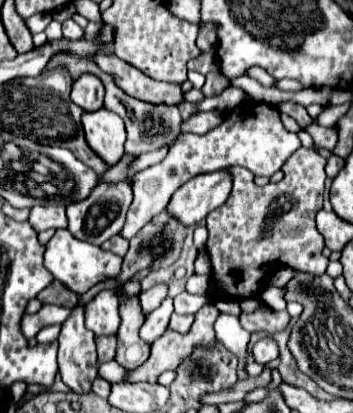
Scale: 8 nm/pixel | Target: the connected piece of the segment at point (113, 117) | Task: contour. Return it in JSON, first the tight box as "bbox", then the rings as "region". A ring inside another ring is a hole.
{"bbox":[82,109,124,167],"region":[[[98,109],[94,113],[84,113],[82,125],[88,147],[102,157],[108,167],[114,167],[124,155],[124,121],[114,111]]]}

